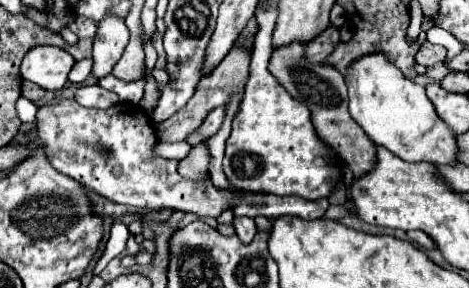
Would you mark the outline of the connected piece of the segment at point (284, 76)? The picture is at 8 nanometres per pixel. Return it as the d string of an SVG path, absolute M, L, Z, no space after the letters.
M296 40L286 46L272 48L268 70L292 98L306 102L306 106L310 108L312 124L314 124L318 136L326 144L330 144L330 148L334 148L334 152L350 166L354 176L360 176L360 174L364 174L364 170L374 168L376 148L374 148L372 140L366 136L366 132L348 114L348 94L346 94L344 76L334 66L330 66L330 64L326 66L322 62L310 62L306 58L306 44Z

